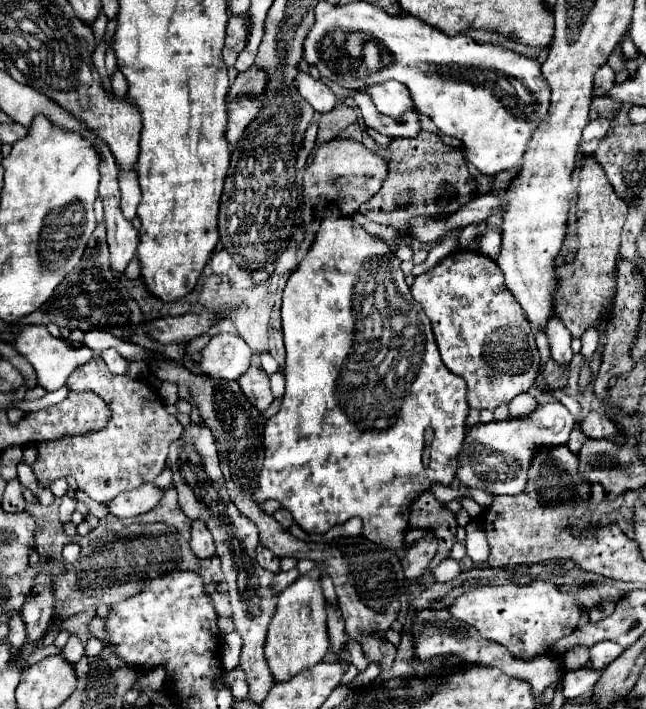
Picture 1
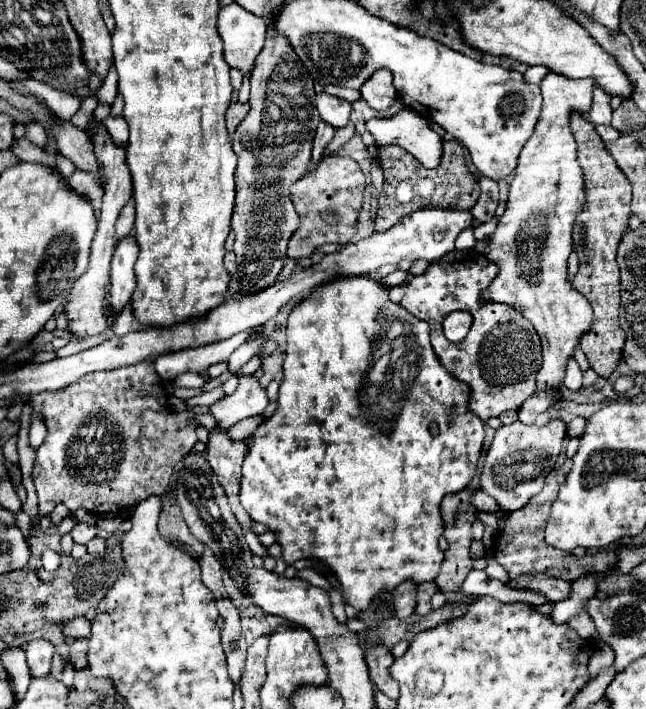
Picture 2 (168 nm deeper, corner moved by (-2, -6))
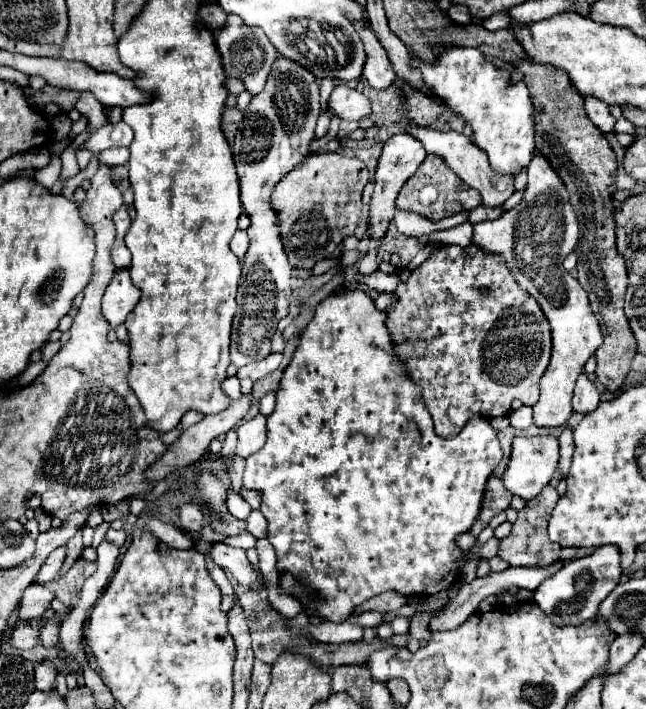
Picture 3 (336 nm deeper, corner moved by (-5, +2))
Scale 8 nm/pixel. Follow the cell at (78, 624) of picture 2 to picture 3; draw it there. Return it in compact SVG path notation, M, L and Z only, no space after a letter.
M32 583L24 591L18 603L18 619L20 621L40 621L44 617L44 585Z

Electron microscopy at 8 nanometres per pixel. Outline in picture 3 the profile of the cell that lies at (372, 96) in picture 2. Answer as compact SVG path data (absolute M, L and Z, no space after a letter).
M356 23L356 31L358 31L358 35L360 35L362 43L364 43L366 53L368 53L362 77L376 91L388 89L394 83L396 73L392 73L392 63L388 61L386 49L380 45L378 37L370 29L364 29L360 23Z

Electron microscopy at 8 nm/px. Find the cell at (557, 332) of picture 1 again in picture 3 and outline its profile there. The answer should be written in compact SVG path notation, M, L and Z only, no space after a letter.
M580 373L578 381L576 381L576 387L574 387L574 397L572 397L574 411L590 413L590 411L594 411L598 407L598 403L600 403L600 393L590 383L586 373Z

